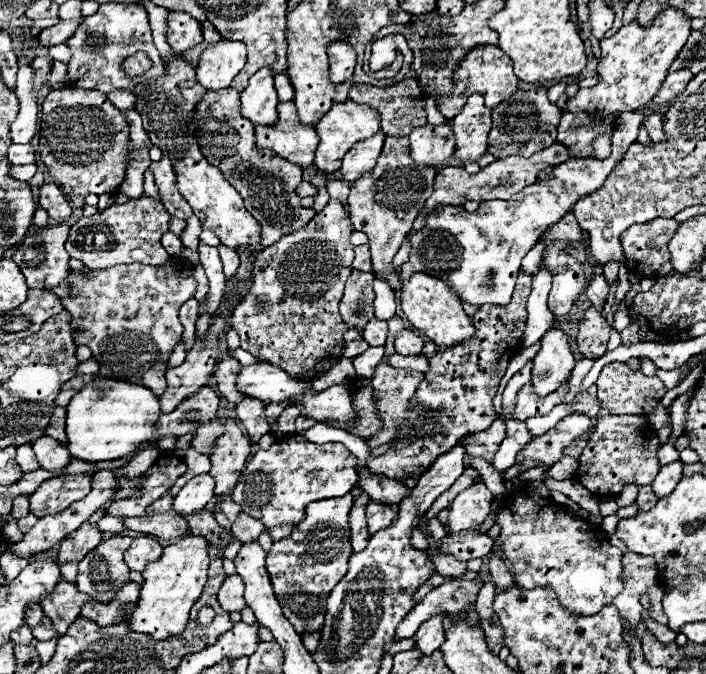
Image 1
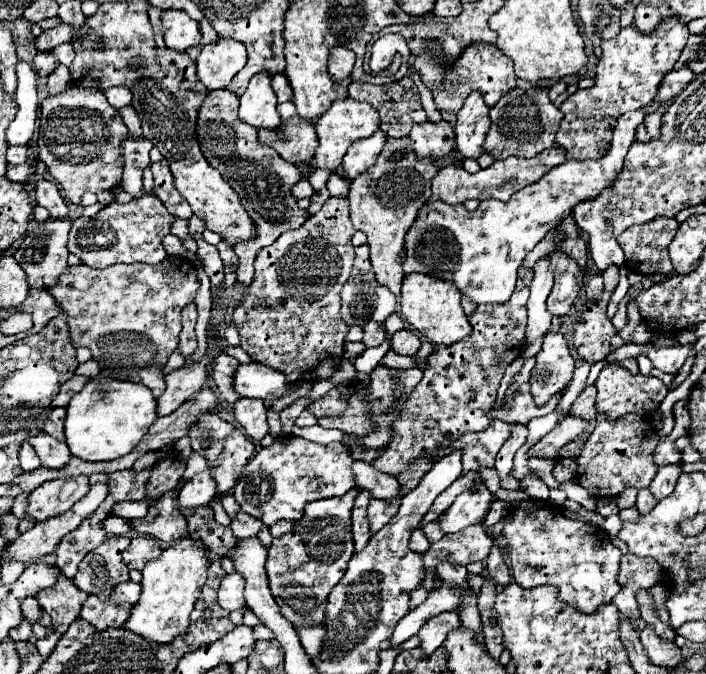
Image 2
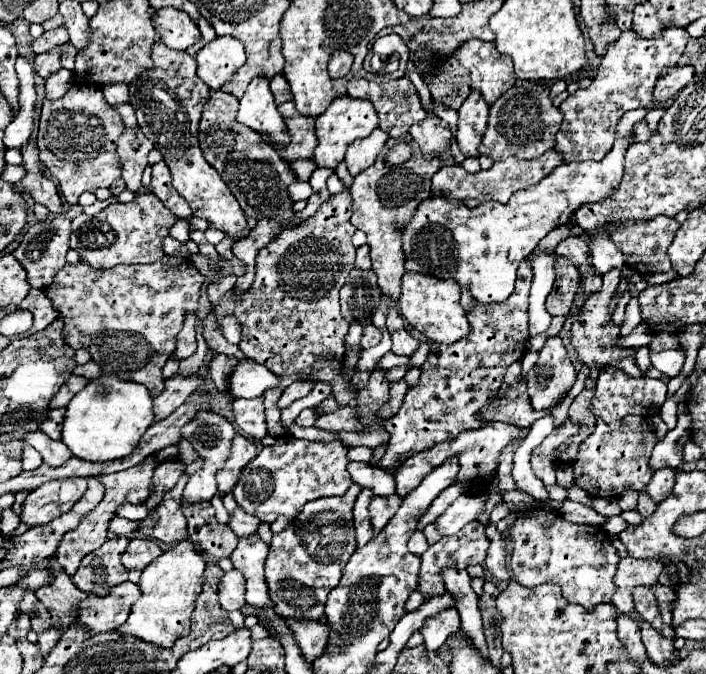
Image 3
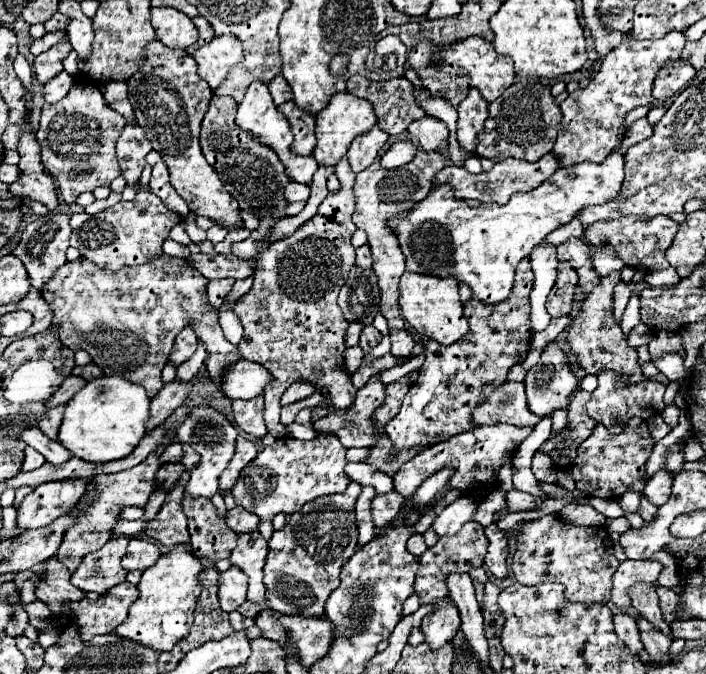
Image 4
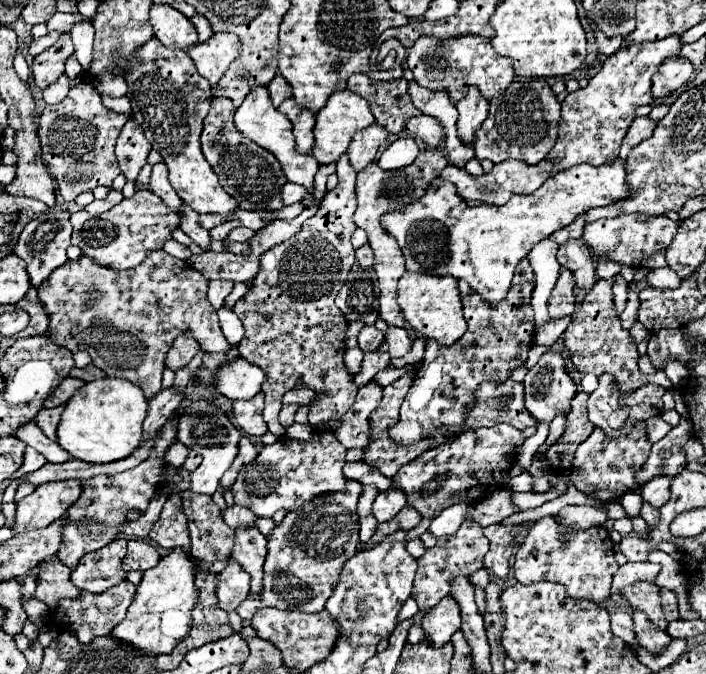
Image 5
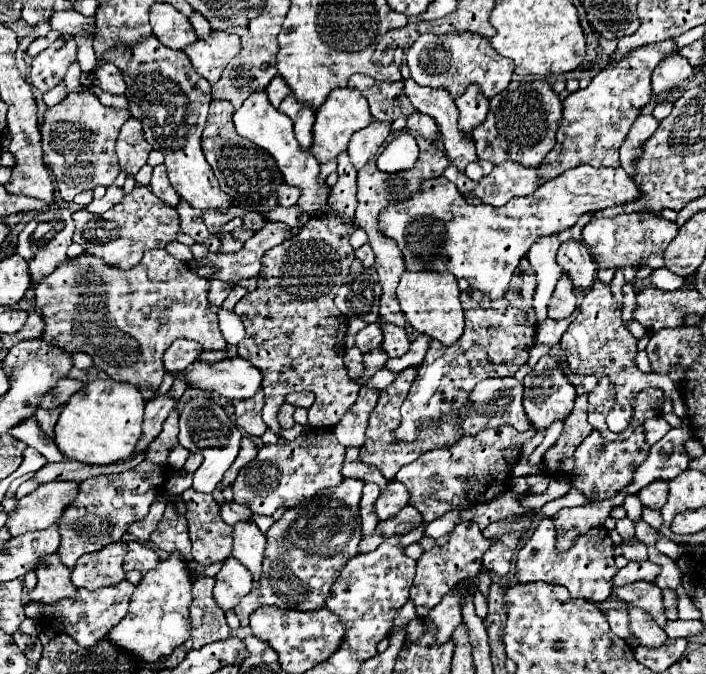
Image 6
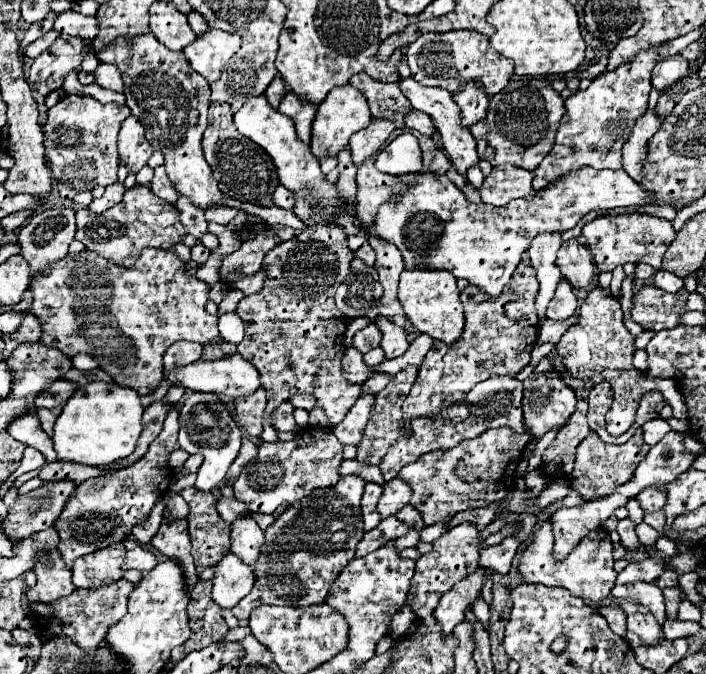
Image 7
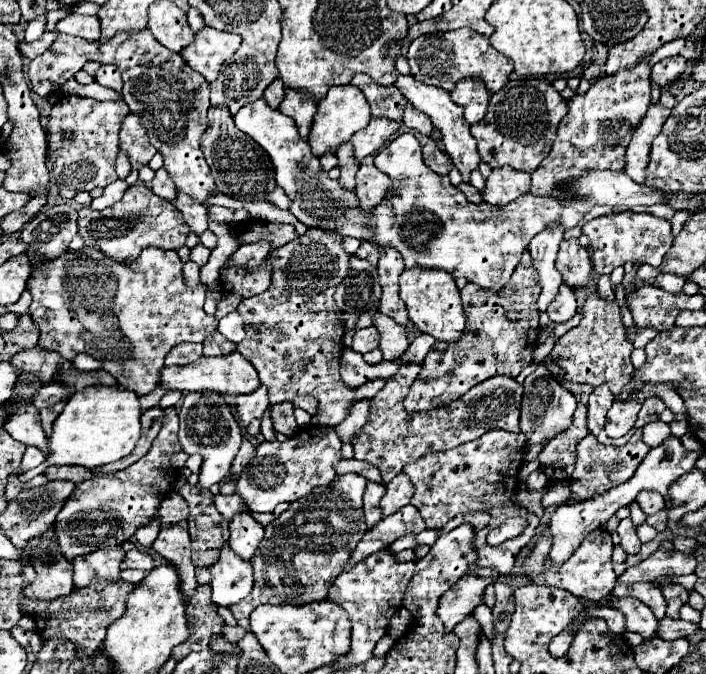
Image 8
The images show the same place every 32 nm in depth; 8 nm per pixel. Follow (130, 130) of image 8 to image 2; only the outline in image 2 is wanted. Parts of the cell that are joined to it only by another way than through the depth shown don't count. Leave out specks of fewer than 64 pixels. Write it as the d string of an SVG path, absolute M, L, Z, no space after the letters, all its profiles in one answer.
M130 132L120 142L120 154L124 160L124 174L122 174L122 186L124 192L132 194L134 198L142 192L142 170L150 164L148 152L152 148L152 142L146 138L134 138Z

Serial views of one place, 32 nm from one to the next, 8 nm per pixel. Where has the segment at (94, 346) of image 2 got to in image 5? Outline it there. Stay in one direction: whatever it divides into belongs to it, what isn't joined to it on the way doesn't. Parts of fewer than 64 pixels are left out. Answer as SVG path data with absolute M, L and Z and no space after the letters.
M164 250L148 252L148 256L130 270L112 270L96 264L88 256L80 256L78 260L68 260L44 284L40 284L38 300L46 308L50 324L48 324L48 338L52 338L62 348L70 352L84 350L92 356L94 366L104 370L110 378L122 378L132 384L138 384L144 396L150 400L160 392L162 372L164 372L164 354L180 334L188 334L202 344L206 352L228 352L230 344L222 336L218 326L218 314L212 304L208 302L208 280L194 270L188 262L178 260Z

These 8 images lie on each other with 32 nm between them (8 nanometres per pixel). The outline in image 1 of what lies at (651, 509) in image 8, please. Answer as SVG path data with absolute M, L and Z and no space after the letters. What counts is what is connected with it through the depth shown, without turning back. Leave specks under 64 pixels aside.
M678 460L678 462L672 462L672 464L660 468L656 480L652 482L652 490L654 490L654 494L658 498L664 498L664 496L668 496L674 490L678 480L682 478L682 466L684 464Z

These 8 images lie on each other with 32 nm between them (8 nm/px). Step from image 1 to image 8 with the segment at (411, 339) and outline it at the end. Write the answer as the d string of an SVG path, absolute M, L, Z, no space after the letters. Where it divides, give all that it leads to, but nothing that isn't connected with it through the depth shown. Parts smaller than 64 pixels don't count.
M378 314L374 320L374 326L380 334L380 344L378 348L382 350L384 360L396 360L398 356L404 354L404 350L408 348L408 340L406 340L406 332L404 326L396 324L392 318Z

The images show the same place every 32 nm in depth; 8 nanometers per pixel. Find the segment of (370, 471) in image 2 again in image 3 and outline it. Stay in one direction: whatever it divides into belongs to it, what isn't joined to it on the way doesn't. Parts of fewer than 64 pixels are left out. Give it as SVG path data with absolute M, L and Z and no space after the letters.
M350 462L348 472L356 484L360 484L362 488L372 488L376 496L386 496L396 492L394 476L388 474L386 470L374 468L364 462Z

